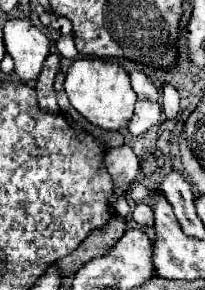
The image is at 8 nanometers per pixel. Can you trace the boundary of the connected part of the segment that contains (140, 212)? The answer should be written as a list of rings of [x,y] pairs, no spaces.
[[[136,205],[132,211],[132,221],[142,225],[142,227],[152,227],[154,225],[154,215],[150,205]]]

